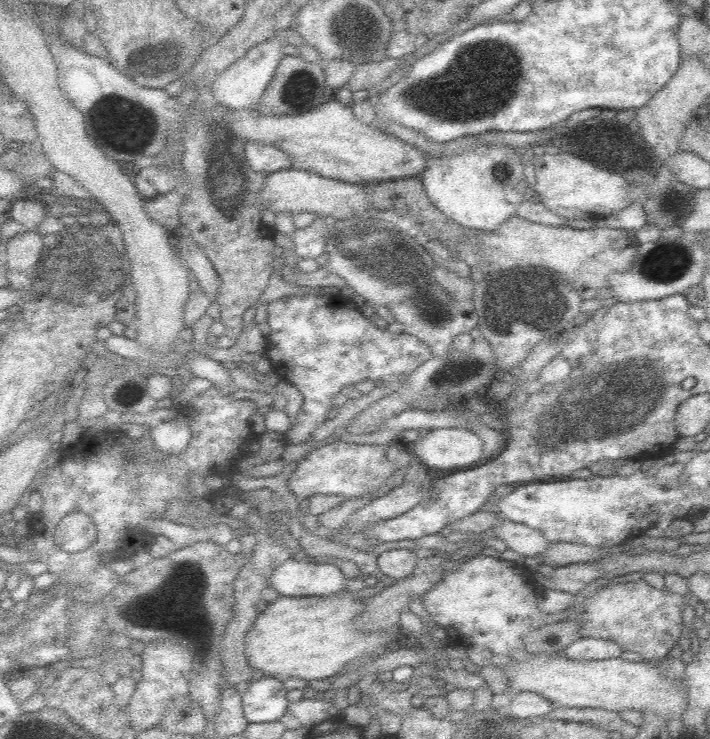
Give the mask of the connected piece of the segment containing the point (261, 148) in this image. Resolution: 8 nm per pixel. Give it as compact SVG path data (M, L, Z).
M248 142L244 146L244 154L252 171L267 176L282 168L291 167L290 157L278 146L272 146L272 144Z

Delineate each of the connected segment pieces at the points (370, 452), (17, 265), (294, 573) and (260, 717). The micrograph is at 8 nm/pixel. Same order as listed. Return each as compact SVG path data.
M338 436L310 450L298 462L296 471L288 480L288 489L299 500L313 494L343 494L346 498L358 498L378 490L395 470L396 466L386 459L385 447L371 445L363 439Z
M39 230L22 231L10 238L6 245L5 269L24 272L35 267L42 258L45 236Z
M290 558L274 571L271 588L282 596L325 597L346 591L346 580L337 561L308 563Z
M264 677L250 682L241 691L248 723L280 721L288 712L288 691L279 679Z

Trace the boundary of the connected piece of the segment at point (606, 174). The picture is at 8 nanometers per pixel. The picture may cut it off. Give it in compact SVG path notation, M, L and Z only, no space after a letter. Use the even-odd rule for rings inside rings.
M536 154L530 158L535 179L531 187L536 191L537 201L564 220L581 217L604 217L620 213L629 204L631 183L616 172L599 168L592 162L581 160L572 154Z

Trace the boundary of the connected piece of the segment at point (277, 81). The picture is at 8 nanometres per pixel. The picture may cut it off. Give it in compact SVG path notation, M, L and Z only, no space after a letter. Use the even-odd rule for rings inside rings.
M302 52L294 55L284 55L280 58L274 71L272 80L268 82L266 90L262 92L258 100L257 110L260 114L298 114L306 110L316 108L324 102L325 88L324 63L306 62Z

